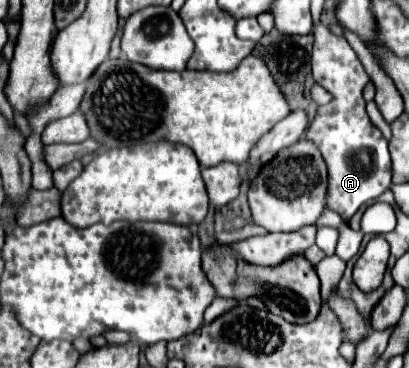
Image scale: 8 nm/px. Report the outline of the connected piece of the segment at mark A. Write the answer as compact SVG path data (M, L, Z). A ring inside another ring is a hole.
M313 16L313 26L315 26L313 28L315 54L311 60L313 78L317 84L327 88L327 92L333 96L333 102L317 110L317 116L313 118L305 136L317 144L329 168L329 208L335 210L345 222L349 222L351 216L365 202L371 202L379 198L385 190L393 188L391 156L389 156L387 140L383 138L381 130L373 126L373 122L365 112L363 88L369 82L369 76L363 64L359 62L357 54L353 52L353 48L347 44L345 38L333 38L333 34L327 32L319 16ZM363 152L369 160L363 158Z

